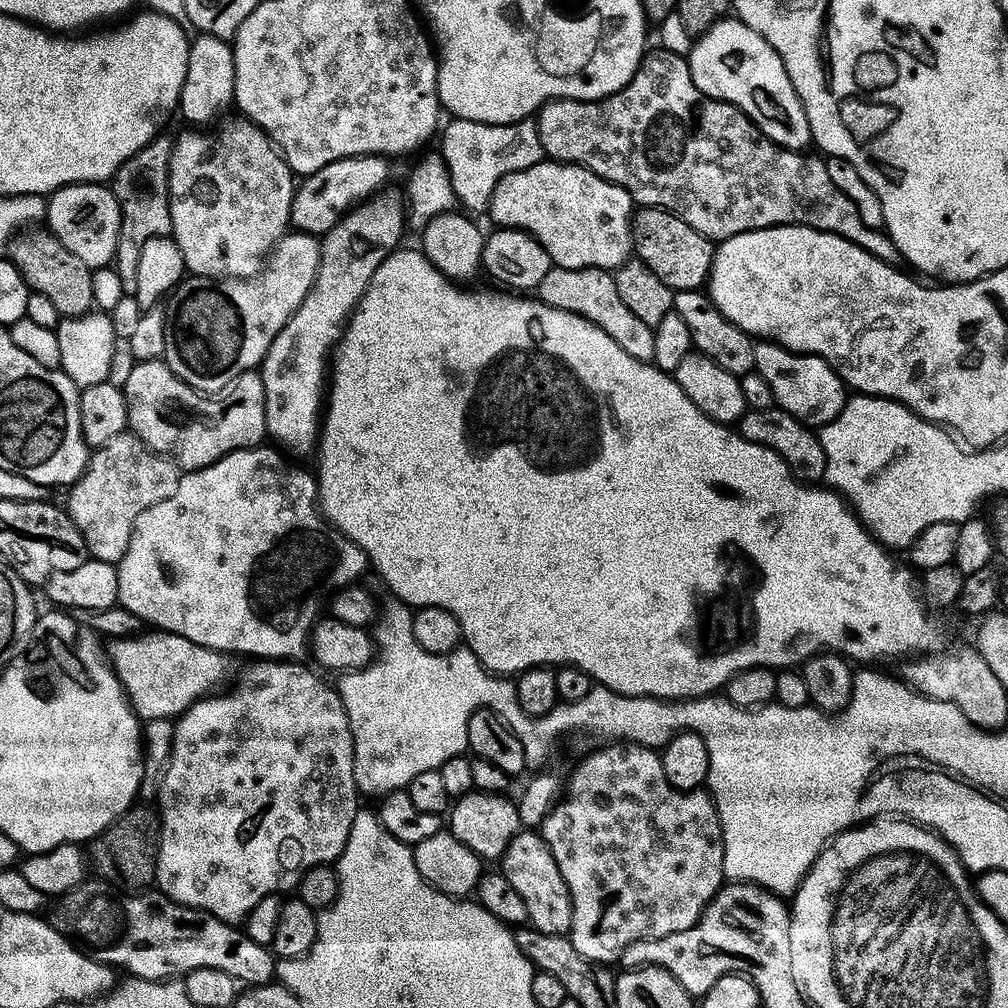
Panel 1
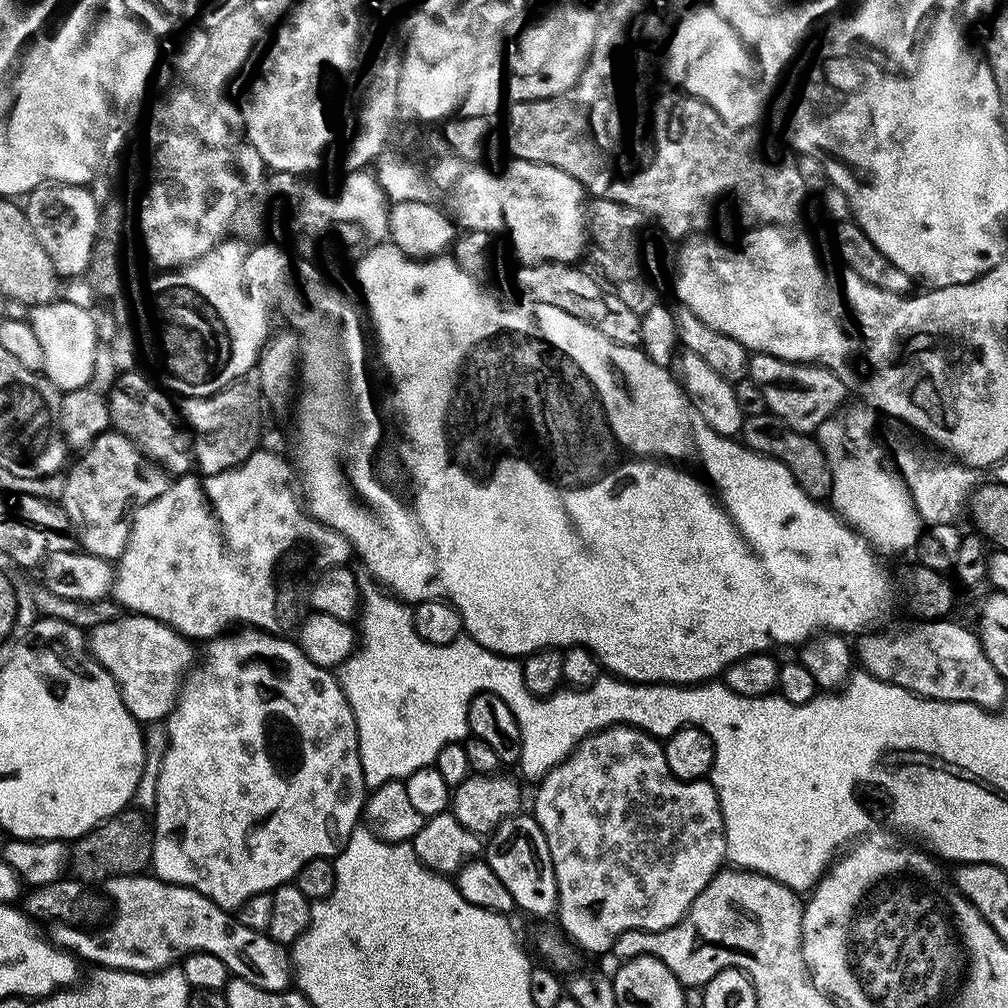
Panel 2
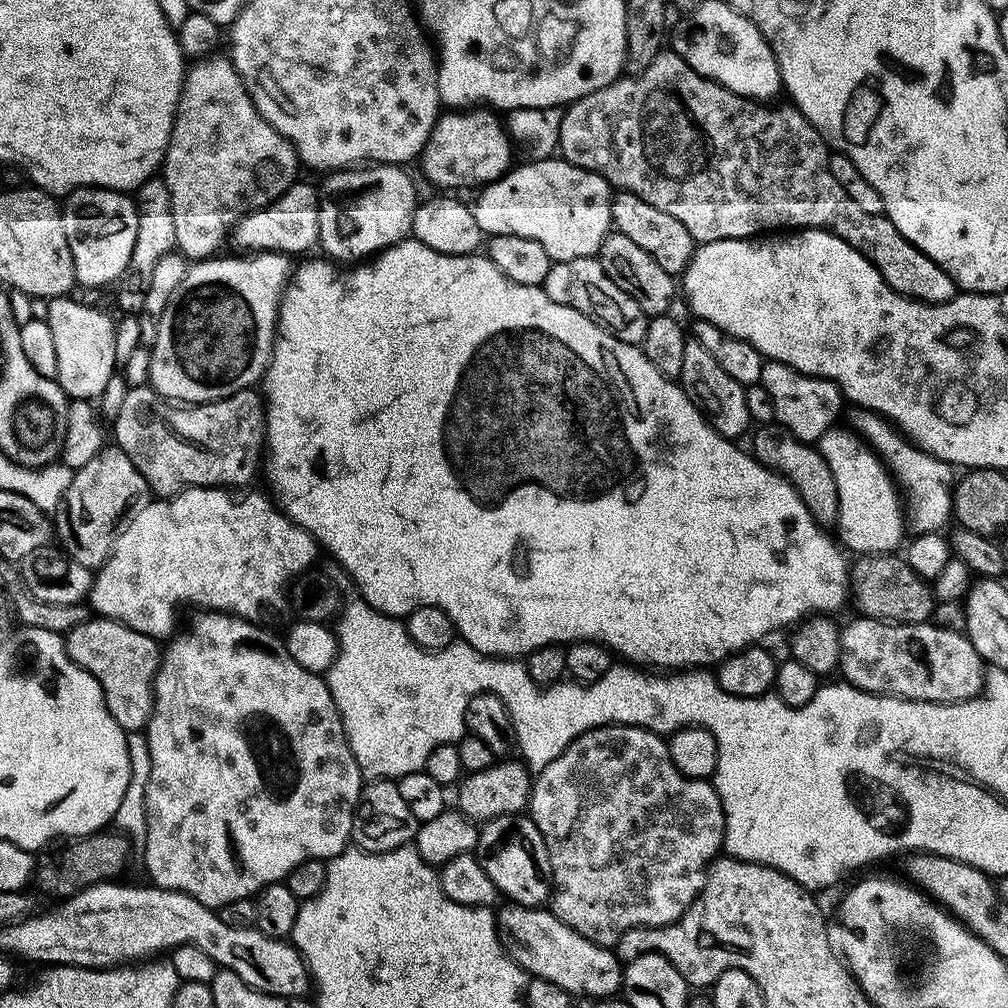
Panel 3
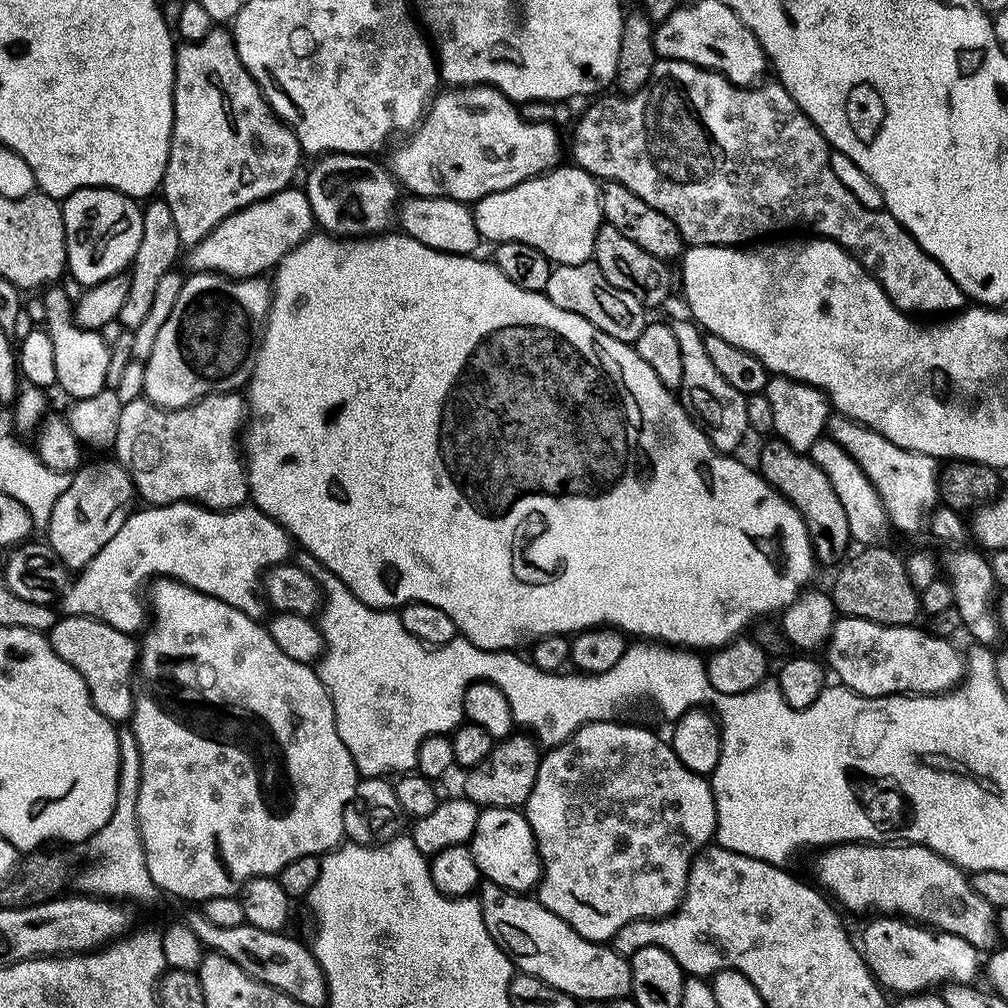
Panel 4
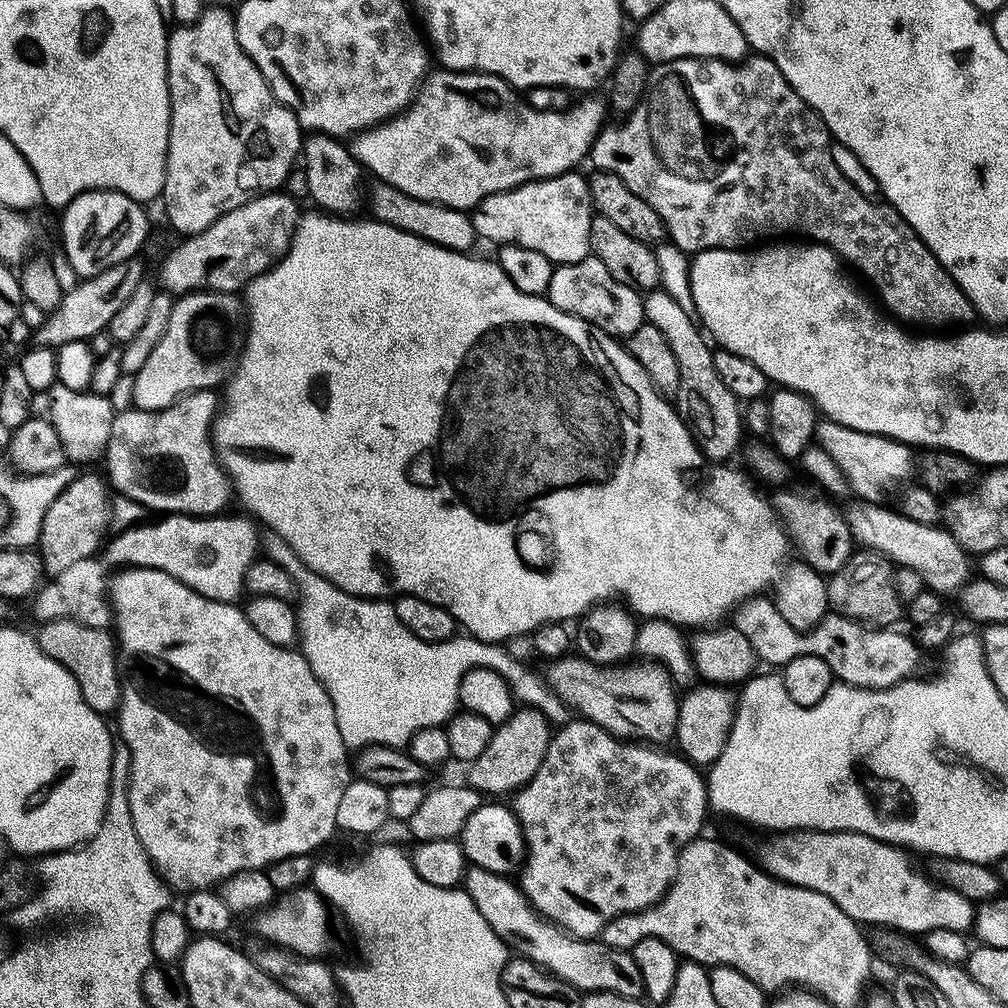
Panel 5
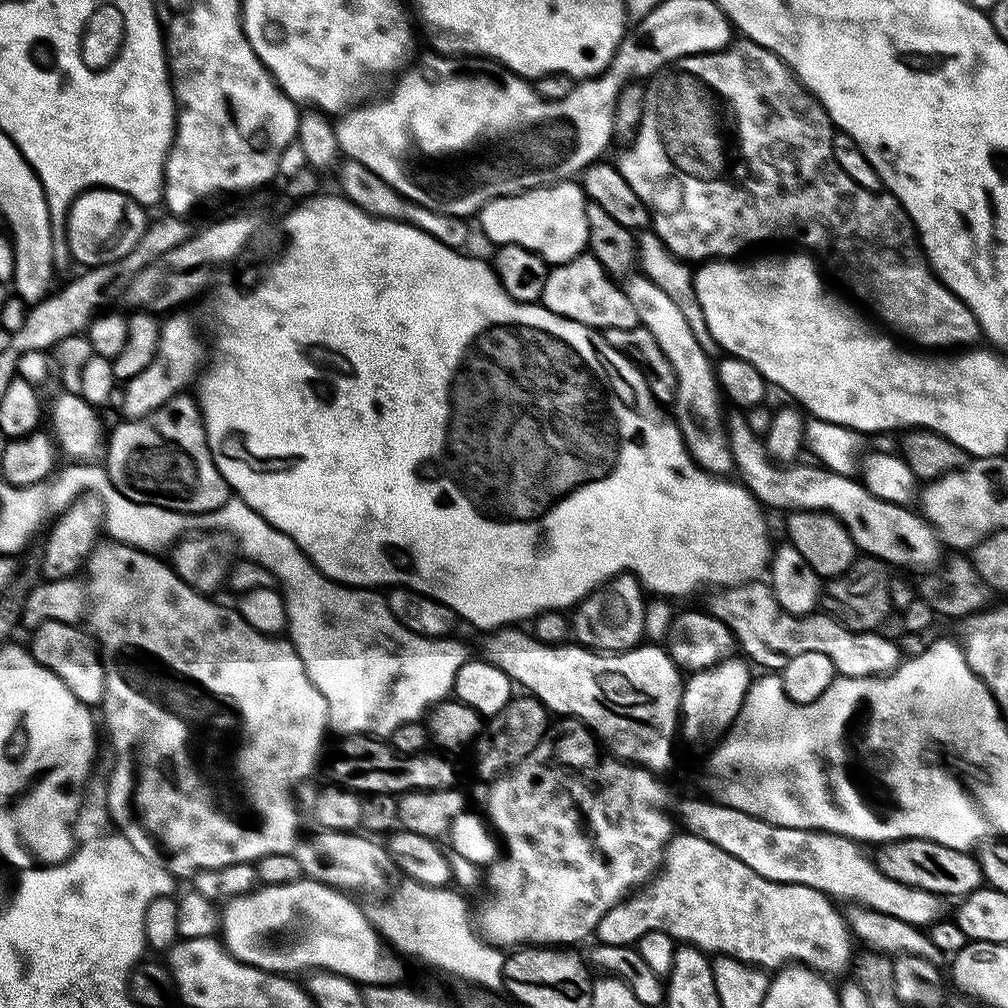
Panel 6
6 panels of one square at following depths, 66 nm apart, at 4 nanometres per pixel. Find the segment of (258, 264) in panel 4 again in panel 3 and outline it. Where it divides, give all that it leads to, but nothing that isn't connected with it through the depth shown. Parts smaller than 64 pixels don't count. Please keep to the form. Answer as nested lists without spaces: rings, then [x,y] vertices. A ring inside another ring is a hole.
[[[293,182],[276,200],[271,200],[264,208],[245,216],[230,233],[231,243],[236,243],[241,253],[257,252],[308,252],[317,247],[319,238],[319,202],[315,187]]]

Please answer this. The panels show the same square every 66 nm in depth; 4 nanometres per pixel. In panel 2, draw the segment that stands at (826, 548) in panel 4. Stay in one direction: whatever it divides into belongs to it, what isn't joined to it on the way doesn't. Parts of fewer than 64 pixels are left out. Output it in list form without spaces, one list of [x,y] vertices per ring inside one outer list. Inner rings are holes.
[[[765,414],[745,419],[742,443],[762,456],[769,456],[782,462],[786,466],[786,470],[790,470],[790,474],[794,474],[794,478],[802,486],[802,490],[806,490],[806,494],[811,500],[824,502],[831,497],[830,462],[826,462],[826,454],[815,435],[794,430],[790,426],[786,426],[786,422],[782,422],[777,416]]]

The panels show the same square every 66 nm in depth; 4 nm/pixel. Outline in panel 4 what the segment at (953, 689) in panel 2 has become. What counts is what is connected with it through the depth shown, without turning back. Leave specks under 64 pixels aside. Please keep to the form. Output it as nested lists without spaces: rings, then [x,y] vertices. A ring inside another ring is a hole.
[[[840,616],[832,627],[832,633],[826,645],[828,652],[827,667],[837,676],[839,683],[860,696],[898,696],[915,694],[935,696],[941,692],[951,692],[966,675],[966,656],[959,652],[948,640],[935,636],[932,632],[923,632],[920,626],[903,624],[886,626],[870,622],[866,618]]]

